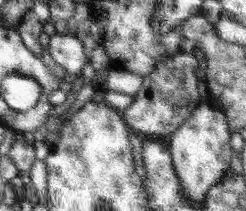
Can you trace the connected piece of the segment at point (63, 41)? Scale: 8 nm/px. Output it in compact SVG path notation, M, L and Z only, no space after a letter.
M55 33L49 37L48 50L55 62L66 72L77 74L85 64L90 63L89 55L85 54L83 43L76 35Z

